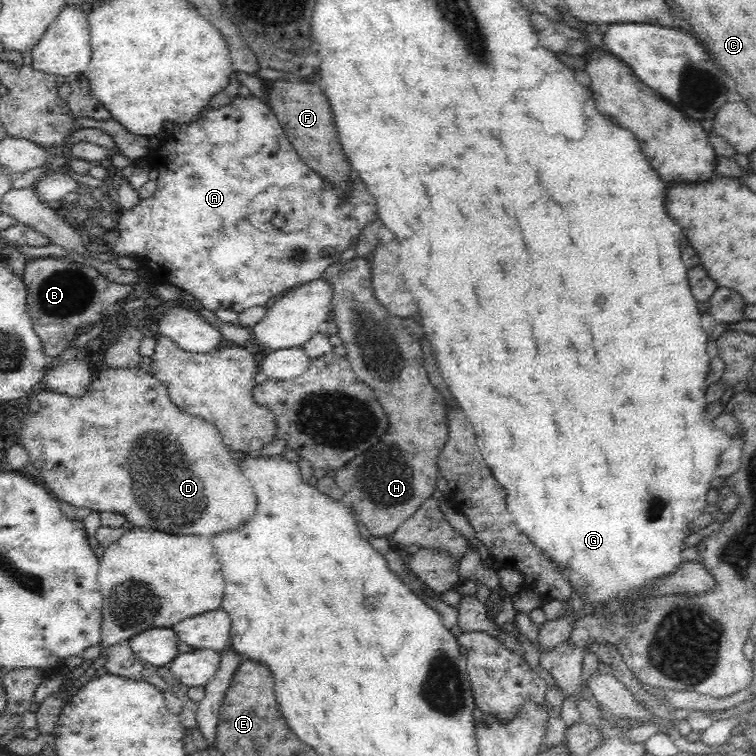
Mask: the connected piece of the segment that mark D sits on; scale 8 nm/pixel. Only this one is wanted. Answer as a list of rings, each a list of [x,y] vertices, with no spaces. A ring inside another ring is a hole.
[[[118,367],[116,369],[107,369],[106,372],[100,374],[100,378],[89,386],[88,392],[82,396],[73,398],[57,392],[42,392],[40,398],[42,410],[38,414],[28,414],[28,404],[24,404],[20,408],[20,414],[26,414],[24,426],[20,430],[20,444],[28,452],[30,456],[31,466],[34,466],[35,476],[42,481],[44,486],[63,504],[72,507],[84,506],[90,510],[101,512],[116,512],[123,514],[125,520],[132,522],[136,527],[148,527],[149,529],[166,533],[169,535],[198,535],[201,537],[212,536],[216,534],[216,530],[224,530],[224,526],[232,528],[240,528],[244,522],[248,522],[248,518],[252,518],[252,514],[256,512],[257,496],[252,489],[251,482],[244,476],[233,454],[227,450],[219,431],[210,423],[205,422],[198,415],[183,414],[179,408],[172,403],[169,391],[159,380],[150,376],[149,372],[138,372],[137,368]]]

